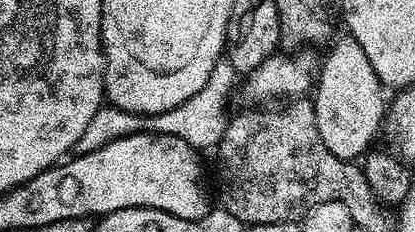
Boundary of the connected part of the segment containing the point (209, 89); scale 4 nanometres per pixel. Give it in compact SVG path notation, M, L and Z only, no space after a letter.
M219 59L215 63L215 67L211 67L211 75L207 75L207 83L203 87L203 91L199 91L199 95L191 95L191 99L187 99L187 103L166 113L150 113L142 116L140 113L123 111L108 103L102 104L101 109L95 111L91 123L87 123L87 131L83 131L83 135L77 140L76 152L78 154L90 153L99 147L107 147L107 143L115 143L115 139L123 139L127 135L136 133L175 135L198 151L212 150L225 134L227 124L225 104L228 103L237 81L239 81L239 75L235 71L235 67L231 67L229 61Z

